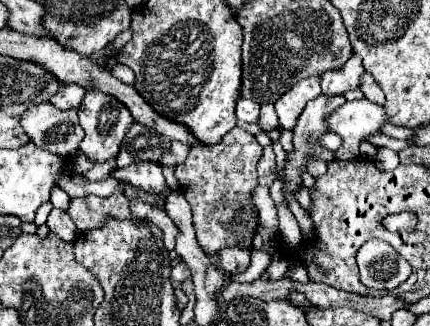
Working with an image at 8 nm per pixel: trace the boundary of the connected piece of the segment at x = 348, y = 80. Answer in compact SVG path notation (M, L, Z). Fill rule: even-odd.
M353 54L347 60L347 64L343 66L343 70L337 70L337 72L329 70L329 72L321 74L321 90L327 96L345 94L347 90L353 90L359 86L359 78L363 72L365 72L365 68L361 64L361 58L357 54Z

